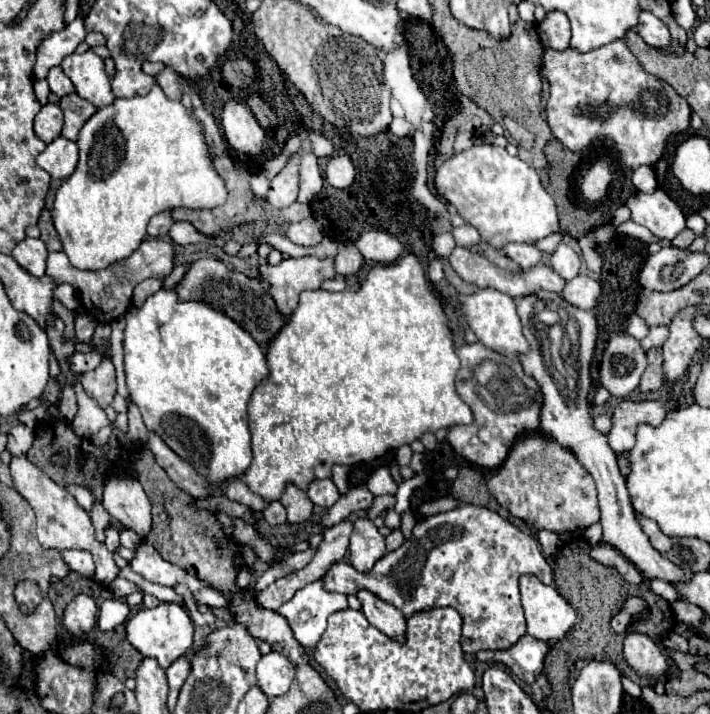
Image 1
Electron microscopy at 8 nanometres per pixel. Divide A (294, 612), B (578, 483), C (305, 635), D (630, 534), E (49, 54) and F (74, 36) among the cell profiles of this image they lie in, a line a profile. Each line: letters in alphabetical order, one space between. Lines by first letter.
A C
B
D
E F

